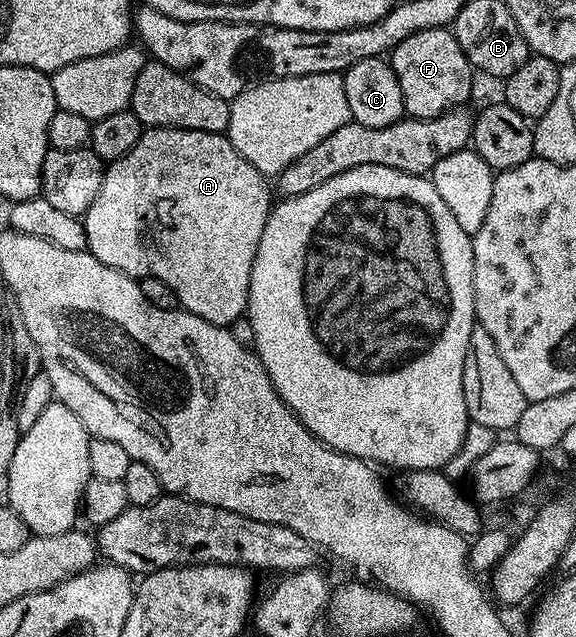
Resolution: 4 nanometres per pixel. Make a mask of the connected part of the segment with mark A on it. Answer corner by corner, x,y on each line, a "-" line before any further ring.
148,128
137,139
137,147
129,151
129,155
121,155
121,159
110,162
103,170
101,179
101,191
97,191
97,199
89,207
89,211
83,214
81,220
87,236
86,252
92,253
101,263
113,267
122,273
128,273
130,277
142,279
156,277
161,283
169,283
173,287
173,295
177,295
179,305
187,312
197,315
214,325
230,327
238,317
247,312
247,296
249,295
249,283
253,271
253,259
257,255
257,247
261,243
261,235
265,231
267,216
271,214
273,200
271,201
271,189
268,178
264,177
249,159
245,159
233,147
233,143
222,133
206,133
205,131
193,131
192,129
152,129

